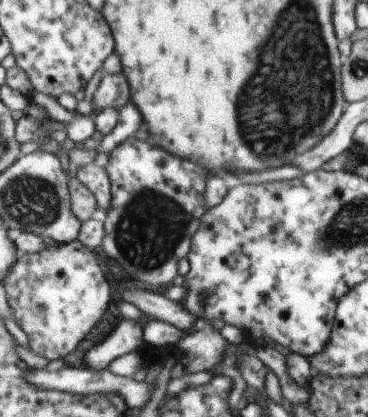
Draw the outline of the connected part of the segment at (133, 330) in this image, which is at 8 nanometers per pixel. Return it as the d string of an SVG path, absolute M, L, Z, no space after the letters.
M123 319L107 338L103 338L101 344L98 343L85 352L84 366L105 370L117 358L135 353L144 345L143 321Z

